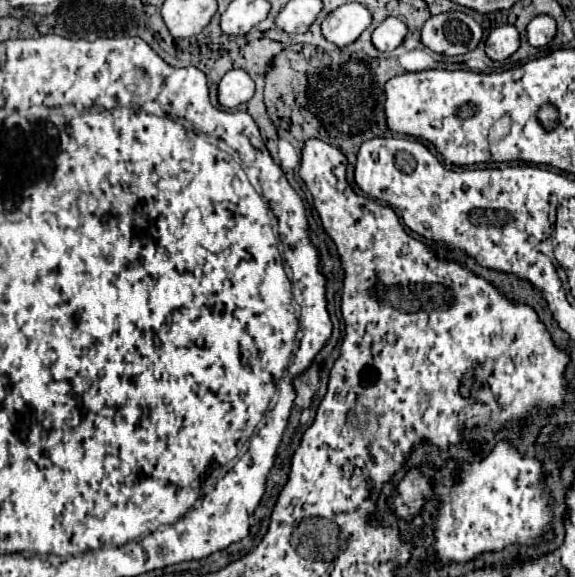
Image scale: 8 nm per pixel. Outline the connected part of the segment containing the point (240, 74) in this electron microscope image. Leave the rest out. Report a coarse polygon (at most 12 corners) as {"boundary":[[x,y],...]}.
{"boundary":[[229,70],[219,82],[219,104],[235,108],[253,98],[245,70]]}

